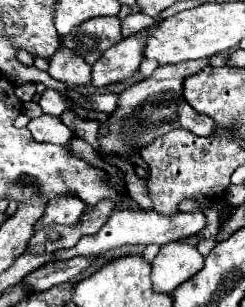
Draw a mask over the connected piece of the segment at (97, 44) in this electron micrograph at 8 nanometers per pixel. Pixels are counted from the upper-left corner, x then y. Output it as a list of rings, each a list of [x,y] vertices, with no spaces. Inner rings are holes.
[[[94,17],[72,29],[64,37],[64,45],[80,53],[88,65],[94,65],[100,55],[122,39],[122,21],[118,17]]]

